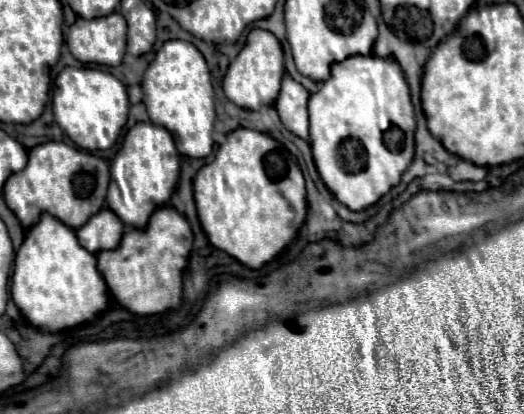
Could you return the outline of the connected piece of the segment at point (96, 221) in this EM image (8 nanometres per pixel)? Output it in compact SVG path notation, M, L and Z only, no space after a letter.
M99 210L81 230L75 230L77 240L91 254L101 250L115 250L123 238L123 222L109 210Z

